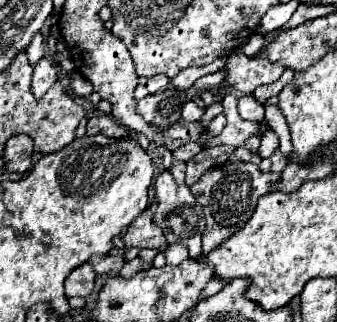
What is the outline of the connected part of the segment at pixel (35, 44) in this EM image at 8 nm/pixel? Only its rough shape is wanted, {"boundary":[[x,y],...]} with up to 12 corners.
{"boundary":[[42,32],[26,50],[26,56],[36,64],[44,56],[44,38]]}

